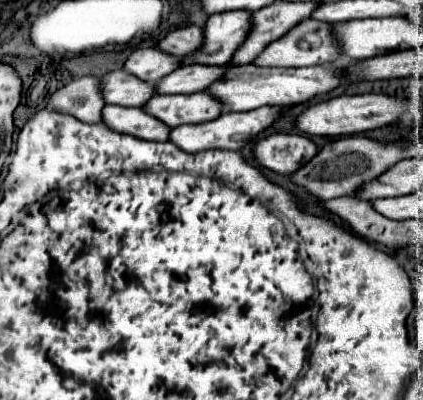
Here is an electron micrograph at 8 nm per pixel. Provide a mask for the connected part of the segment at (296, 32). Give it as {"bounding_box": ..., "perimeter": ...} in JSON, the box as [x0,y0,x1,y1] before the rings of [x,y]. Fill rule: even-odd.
{"bounding_box":[252,19,340,67],"perimeter":[[[314,19],[300,21],[296,27],[292,27],[282,39],[272,41],[254,61],[252,65],[258,67],[310,67],[310,65],[322,65],[322,63],[334,63],[340,57],[340,51],[336,51],[336,43],[330,35],[330,25]]]}

